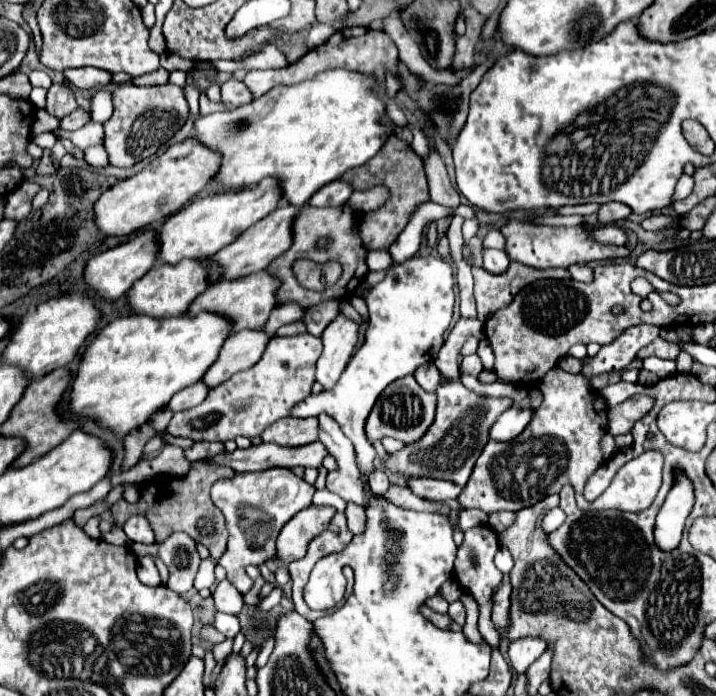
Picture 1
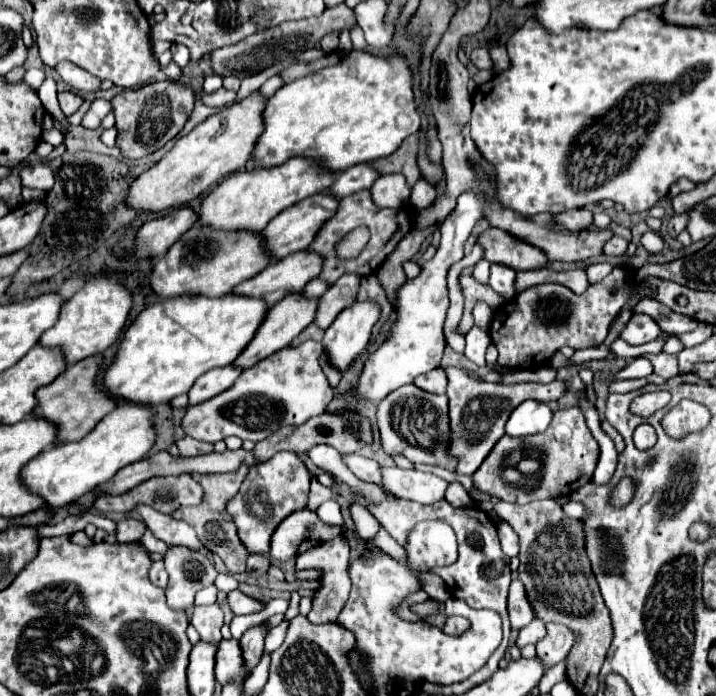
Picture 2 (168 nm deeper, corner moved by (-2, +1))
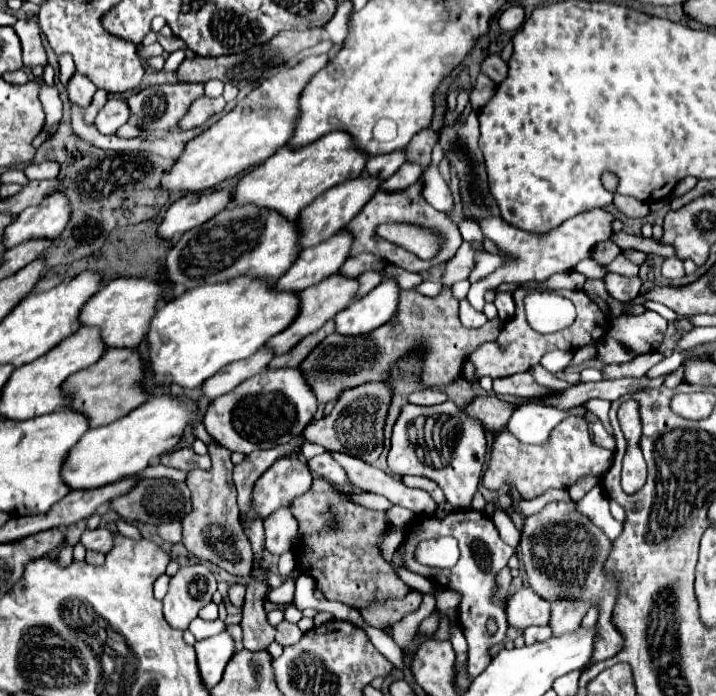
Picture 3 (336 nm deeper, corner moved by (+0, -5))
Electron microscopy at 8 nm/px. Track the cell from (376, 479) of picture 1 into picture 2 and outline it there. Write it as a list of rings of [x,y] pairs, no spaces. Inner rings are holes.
[[[347,454],[343,456],[343,460],[359,480],[381,484],[381,466],[375,460],[359,456],[359,454]]]

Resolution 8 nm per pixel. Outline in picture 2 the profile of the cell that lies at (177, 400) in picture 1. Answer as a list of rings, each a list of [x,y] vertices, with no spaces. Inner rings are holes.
[[[223,366],[223,368],[215,368],[211,372],[205,372],[203,376],[199,376],[199,380],[189,390],[189,404],[199,404],[199,402],[205,402],[205,400],[221,394],[223,390],[227,390],[233,384],[233,380],[239,374],[241,374],[241,370],[233,368],[233,366]]]

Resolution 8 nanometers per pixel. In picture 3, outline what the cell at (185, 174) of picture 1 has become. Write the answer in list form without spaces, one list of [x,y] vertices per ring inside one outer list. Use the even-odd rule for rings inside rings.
[[[327,54],[309,56],[297,66],[285,68],[259,84],[245,100],[237,102],[237,106],[229,114],[225,114],[219,122],[215,122],[209,130],[205,130],[185,146],[173,170],[165,174],[163,188],[179,192],[203,192],[251,166],[259,166],[269,156],[273,156],[275,150],[285,146],[285,142],[289,142],[293,136],[299,116],[297,106],[301,90],[313,78],[313,74],[325,68],[327,62]]]

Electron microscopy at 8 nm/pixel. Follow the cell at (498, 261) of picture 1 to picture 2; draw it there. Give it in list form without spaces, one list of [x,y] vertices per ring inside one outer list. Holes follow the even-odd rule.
[[[491,264],[491,278],[489,278],[489,286],[495,288],[495,292],[499,292],[501,296],[513,298],[515,296],[515,270],[511,270],[509,266],[503,264]]]

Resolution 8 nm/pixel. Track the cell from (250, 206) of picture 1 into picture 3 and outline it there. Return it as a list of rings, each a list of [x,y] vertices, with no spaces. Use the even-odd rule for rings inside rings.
[[[341,130],[329,132],[321,140],[315,140],[307,146],[297,146],[297,148],[283,146],[271,158],[267,158],[263,164],[253,168],[247,176],[243,176],[237,182],[231,204],[243,206],[253,202],[257,206],[273,208],[281,212],[281,216],[295,220],[299,218],[299,212],[307,208],[325,190],[345,180],[361,176],[365,170],[367,158],[369,158],[367,154],[361,154],[361,150],[353,146],[353,138]]]

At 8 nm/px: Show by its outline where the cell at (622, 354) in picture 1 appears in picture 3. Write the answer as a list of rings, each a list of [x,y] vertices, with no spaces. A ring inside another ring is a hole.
[[[643,312],[641,316],[619,316],[609,322],[607,334],[623,342],[635,354],[655,352],[663,342],[667,320],[657,312]]]

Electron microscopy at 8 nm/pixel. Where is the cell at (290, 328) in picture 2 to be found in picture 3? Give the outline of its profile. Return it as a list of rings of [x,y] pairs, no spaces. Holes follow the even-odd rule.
[[[337,272],[337,274],[333,274],[333,276],[325,278],[325,280],[321,280],[321,282],[315,284],[315,286],[305,288],[305,290],[299,294],[299,298],[301,298],[301,314],[297,316],[297,320],[295,320],[287,330],[283,330],[281,334],[273,336],[273,338],[267,342],[267,346],[273,348],[277,356],[279,356],[279,354],[287,354],[287,352],[289,352],[299,340],[303,340],[307,334],[317,332],[325,322],[333,320],[337,312],[349,308],[349,306],[357,300],[357,290],[359,290],[359,280],[357,280],[357,276],[355,276],[355,278],[347,278],[347,276],[343,276],[341,272]]]

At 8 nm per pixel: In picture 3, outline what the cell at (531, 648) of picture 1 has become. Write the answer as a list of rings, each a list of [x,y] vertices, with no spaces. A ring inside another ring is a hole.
[[[529,626],[525,630],[525,644],[535,644],[535,642],[543,642],[551,636],[551,628],[549,626]]]

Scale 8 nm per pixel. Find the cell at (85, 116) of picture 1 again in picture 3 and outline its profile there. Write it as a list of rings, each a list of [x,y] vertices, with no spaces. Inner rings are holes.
[[[111,98],[97,114],[95,126],[101,134],[115,134],[127,120],[131,112],[123,98]]]

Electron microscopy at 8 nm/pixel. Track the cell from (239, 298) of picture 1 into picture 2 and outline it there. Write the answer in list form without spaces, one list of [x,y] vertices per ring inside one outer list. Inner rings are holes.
[[[307,250],[295,252],[291,256],[285,256],[283,260],[271,262],[257,276],[237,284],[231,294],[261,298],[271,308],[279,300],[283,300],[283,296],[299,292],[309,280],[317,278],[317,274],[321,272],[321,264],[321,256],[315,256]]]

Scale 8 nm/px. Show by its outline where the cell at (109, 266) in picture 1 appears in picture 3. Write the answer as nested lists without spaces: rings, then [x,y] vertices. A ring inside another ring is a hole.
[[[231,188],[213,190],[213,192],[197,192],[185,194],[177,202],[173,202],[159,226],[161,238],[173,238],[179,232],[187,232],[195,226],[201,226],[221,210],[229,206],[233,198]]]

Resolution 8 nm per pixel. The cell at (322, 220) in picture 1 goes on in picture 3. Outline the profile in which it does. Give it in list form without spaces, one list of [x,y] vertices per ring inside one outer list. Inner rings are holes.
[[[415,182],[415,184],[411,184],[409,188],[399,190],[399,192],[377,192],[377,194],[373,196],[373,200],[369,200],[369,202],[363,206],[363,210],[361,210],[361,212],[349,222],[349,226],[347,226],[347,230],[355,236],[353,248],[351,248],[351,256],[355,256],[355,254],[367,250],[367,252],[373,252],[373,254],[381,256],[383,260],[387,260],[387,262],[391,262],[391,264],[397,264],[399,268],[403,268],[403,270],[407,270],[407,272],[423,272],[423,270],[429,270],[429,268],[435,266],[435,264],[441,264],[441,262],[451,260],[451,258],[457,254],[457,250],[459,250],[459,246],[461,246],[461,242],[463,242],[463,238],[461,238],[461,234],[459,234],[459,228],[457,228],[457,224],[455,224],[447,214],[437,212],[433,206],[429,206],[429,204],[425,202],[421,190],[423,190],[423,184],[421,184],[421,182]],[[387,222],[411,222],[411,224],[419,224],[419,226],[427,226],[427,228],[437,228],[437,230],[441,230],[441,232],[447,234],[447,238],[449,238],[447,250],[449,250],[449,252],[447,252],[447,254],[439,254],[437,258],[425,262],[425,260],[417,258],[415,254],[409,254],[407,250],[403,250],[403,248],[399,248],[399,246],[387,242],[387,240],[381,238],[381,236],[377,236],[377,226],[387,224]]]

